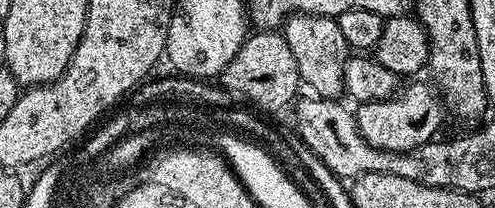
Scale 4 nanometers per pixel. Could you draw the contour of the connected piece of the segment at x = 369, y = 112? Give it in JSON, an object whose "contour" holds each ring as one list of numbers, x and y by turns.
{"contour":[[419,82,408,83,411,84,408,88,406,85,401,94,396,94,389,100,365,102,354,109,357,130,361,134,361,138,365,138,365,142,369,142,369,146,377,146,381,150,389,150,390,152,408,152,417,146,436,139,438,132,435,131,442,126,443,116,445,117,445,105,438,91,430,83,427,83,428,85,415,83]]}

